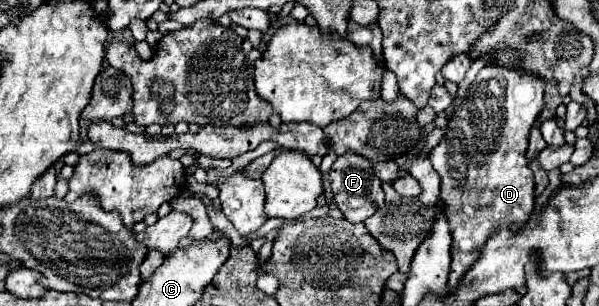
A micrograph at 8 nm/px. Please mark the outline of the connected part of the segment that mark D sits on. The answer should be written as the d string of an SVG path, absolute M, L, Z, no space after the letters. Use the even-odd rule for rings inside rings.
M486 66L472 86L466 90L462 106L456 110L454 118L448 120L444 128L442 142L432 148L428 154L434 170L442 178L440 186L440 204L448 218L452 230L452 266L450 266L450 280L448 288L456 290L468 266L478 258L480 246L490 238L492 230L498 228L498 222L510 218L512 222L526 222L530 212L534 210L534 178L532 170L528 168L526 148L528 148L528 134L534 126L538 114L544 108L544 82L522 70L508 70L502 66Z

